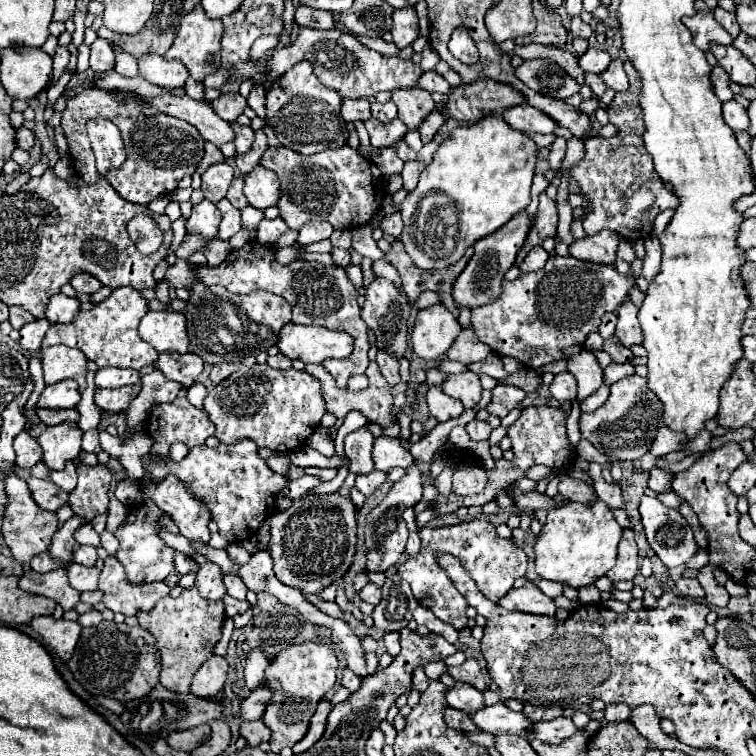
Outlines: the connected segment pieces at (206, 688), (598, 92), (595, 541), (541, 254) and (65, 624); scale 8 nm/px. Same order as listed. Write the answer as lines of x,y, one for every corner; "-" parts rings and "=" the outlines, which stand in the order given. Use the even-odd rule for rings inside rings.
212,655
194,675
192,681
192,693
202,699
212,699
216,697
226,681
228,673
228,661
224,657
=
586,73
586,85
594,91
594,95
596,95
596,97
602,97
602,93
606,91
604,81
602,81
598,75
592,75
592,73
=
596,501
594,505
568,503
566,507
552,509
534,545
536,573
548,581
560,581
562,585
580,589
594,585
604,577
616,563
616,547
622,537
622,527
612,517
606,503
=
541,246
534,247
520,266
521,273
537,271
544,267
550,255
=
36,617
30,621
30,625
62,661
68,661
72,657
82,629
76,621
72,623
66,619
56,621
54,617

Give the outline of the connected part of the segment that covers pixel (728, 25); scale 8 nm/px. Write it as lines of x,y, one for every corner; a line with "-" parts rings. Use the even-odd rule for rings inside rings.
716,9
714,11
714,19
730,33
730,37
732,39
736,39
738,37
738,33
740,33
740,27
738,27
738,21
736,21
736,17
734,17
734,13
728,13
728,11
724,11
724,9

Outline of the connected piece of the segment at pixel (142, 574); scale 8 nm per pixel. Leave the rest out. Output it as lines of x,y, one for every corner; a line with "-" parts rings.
140,487
142,503
134,505
126,517
126,521
118,527
114,533
116,539
120,541
120,547
116,551
116,557
120,563
126,567
126,577
128,583
132,585
144,585
144,583
154,583
154,581
164,581
172,571
174,571
174,549
168,547
160,539
160,521
164,517
164,511
156,507
156,503
144,493
144,487

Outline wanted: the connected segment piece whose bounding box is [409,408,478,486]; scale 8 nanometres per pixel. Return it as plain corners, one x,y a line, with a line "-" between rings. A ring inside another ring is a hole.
465,409
464,414
458,418
450,419
446,422
438,423
435,428
430,431
426,437
420,442
413,443
410,447
410,453
414,458
415,464
420,469
424,483
434,485
434,478
429,472
430,463
425,461
425,458
433,458
433,454
440,450
443,443
448,440
451,429
458,425
465,426
470,421
474,420
477,415
476,409

